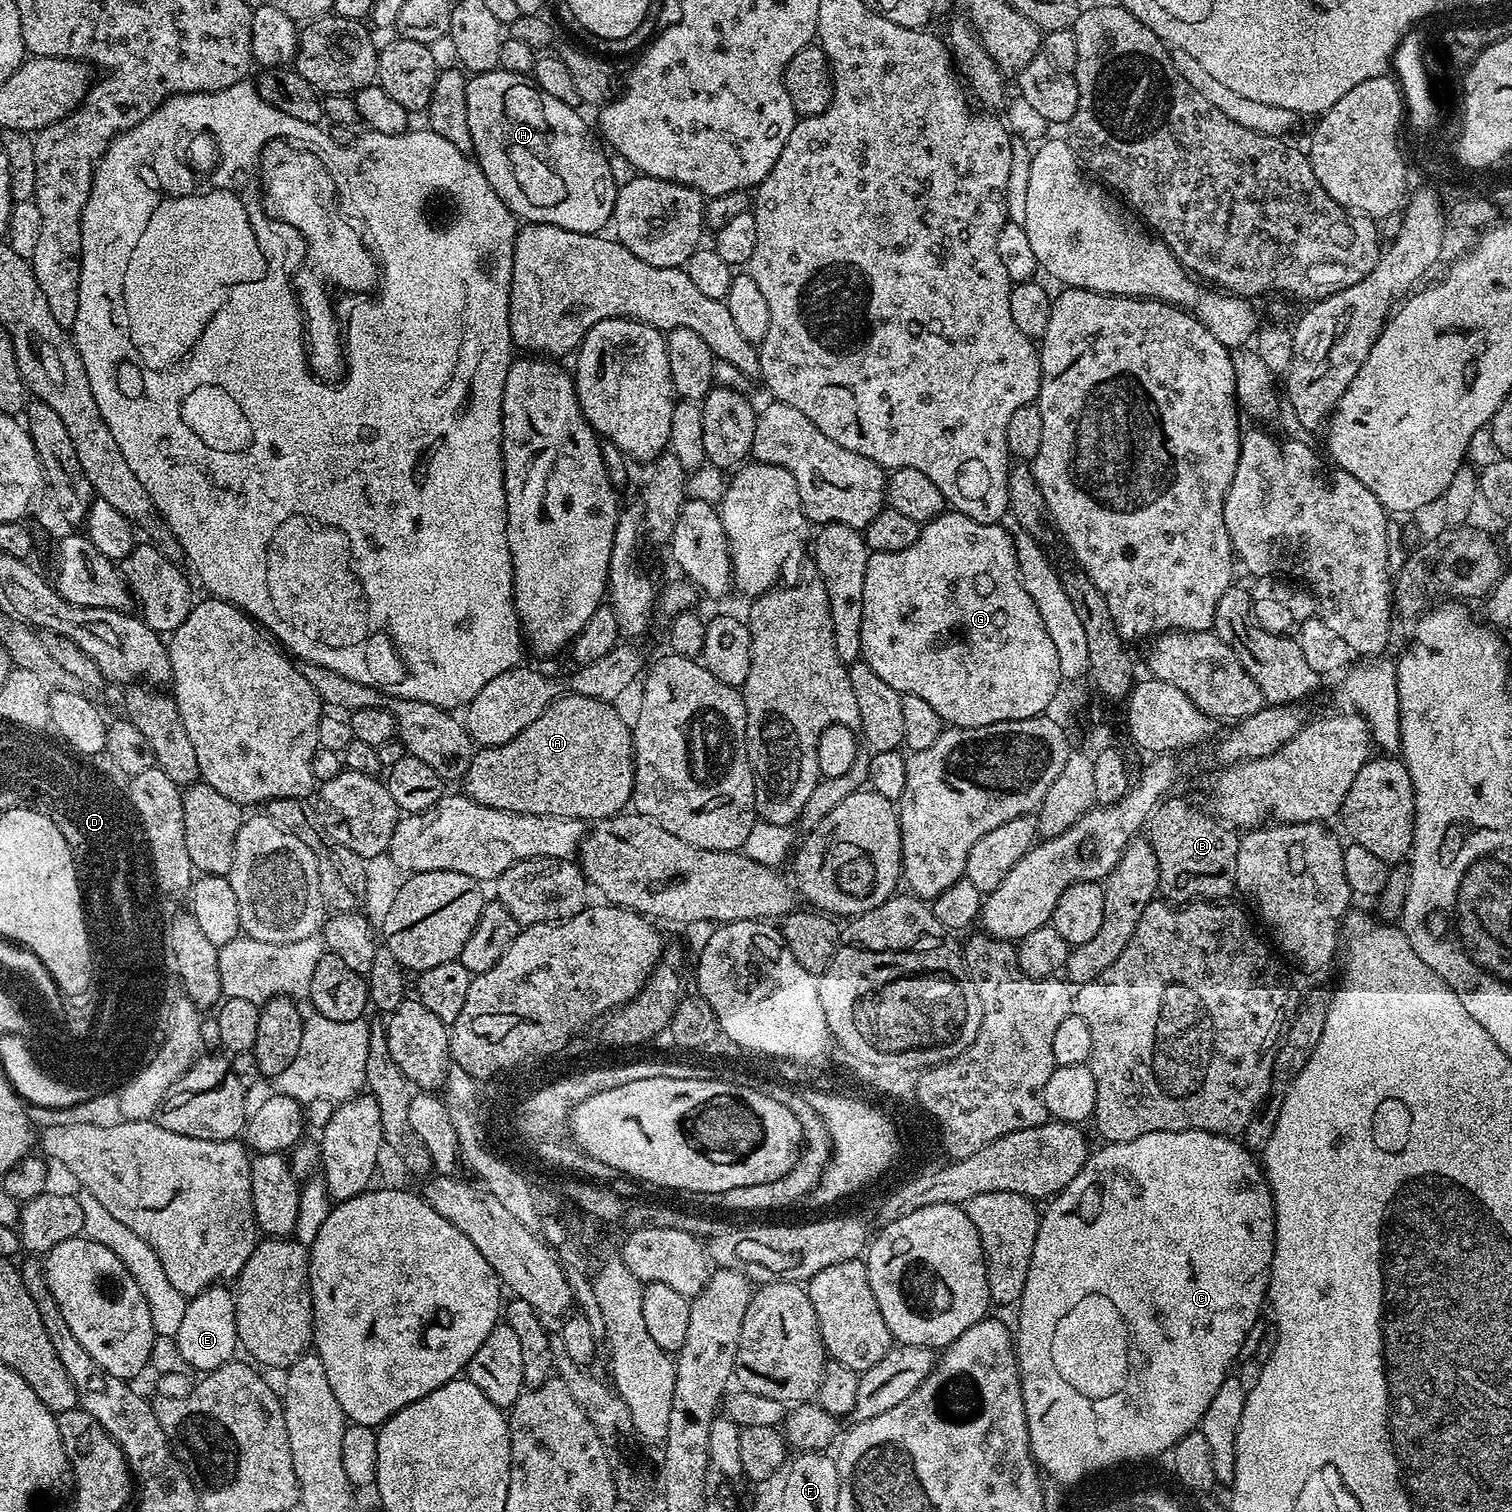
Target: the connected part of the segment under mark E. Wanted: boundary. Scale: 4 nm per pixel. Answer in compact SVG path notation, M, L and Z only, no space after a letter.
M223 1283L214 1284L204 1288L197 1296L191 1297L186 1306L186 1312L182 1314L182 1322L178 1325L175 1334L179 1353L182 1354L193 1373L205 1374L218 1370L224 1363L230 1361L237 1355L238 1341L236 1338L236 1305L231 1291L228 1292Z

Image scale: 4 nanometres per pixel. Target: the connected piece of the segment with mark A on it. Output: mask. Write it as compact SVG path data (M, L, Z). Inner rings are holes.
M567 694L556 698L542 714L526 726L517 737L510 739L505 745L494 745L492 747L481 747L473 755L468 773L462 781L463 791L474 802L482 806L490 806L507 812L525 812L535 816L561 816L562 818L574 818L585 822L605 820L608 816L619 816L629 807L632 798L632 787L634 786L634 758L632 757L632 728L620 717L620 712L611 703L600 701L598 698L590 698Z

